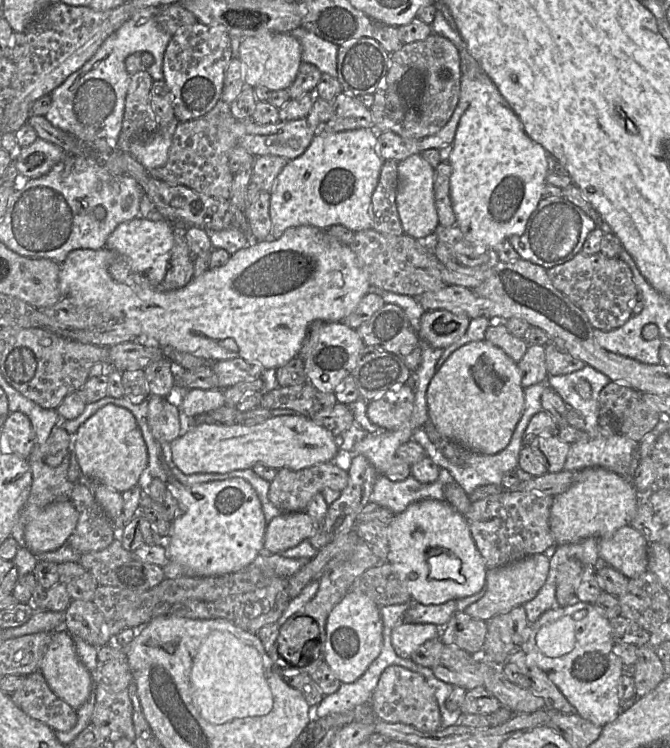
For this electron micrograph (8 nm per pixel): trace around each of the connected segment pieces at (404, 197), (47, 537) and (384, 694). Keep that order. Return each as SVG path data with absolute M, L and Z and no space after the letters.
M421 153L413 154L406 159L397 162L398 165L398 189L396 206L399 218L405 234L421 240L432 239L438 226L438 214L434 199L434 169Z
M71 500L48 504L25 527L27 549L33 554L59 549L75 531L78 520L79 512Z
M391 665L384 670L373 693L371 706L375 717L388 723L401 723L425 732L442 729L434 689L420 673L402 666Z

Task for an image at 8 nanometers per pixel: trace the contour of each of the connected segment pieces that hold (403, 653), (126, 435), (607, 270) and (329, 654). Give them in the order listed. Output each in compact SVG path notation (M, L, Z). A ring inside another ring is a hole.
M404 623L395 626L391 643L401 658L411 658L415 650L430 639L440 636L440 627L431 623Z
M107 404L86 420L75 435L75 452L85 478L120 493L138 485L148 465L148 451L136 418L129 410Z
M600 253L576 254L569 261L547 270L555 288L566 295L587 316L595 329L611 330L623 325L631 316L630 301L637 294L637 287L628 265L619 257L606 258Z
M349 591L333 608L326 624L325 660L342 683L353 683L379 656L383 644L380 607L368 596Z

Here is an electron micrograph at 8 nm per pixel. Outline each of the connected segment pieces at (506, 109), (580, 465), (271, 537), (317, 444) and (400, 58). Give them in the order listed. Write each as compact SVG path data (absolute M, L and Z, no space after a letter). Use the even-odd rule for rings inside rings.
M481 100L471 102L470 106L466 109L459 120L448 163L451 166L450 198L456 217L456 225L460 228L465 238L472 243L474 247L486 247L494 253L494 248L500 243L508 240L511 236L520 236L524 233L531 214L535 211L539 201L543 198L544 187L546 185L548 174L548 160L545 148L527 135L519 117L510 108L510 106L504 106L503 104L495 102L481 104Z
M585 365L582 369L566 375L548 375L547 384L550 385L562 398L562 400L585 418L585 432L587 440L577 441L570 445L570 450L566 459L564 470L568 472L582 471L587 468L602 467L615 472L627 481L634 480L634 472L637 467L634 450L637 442L621 434L611 434L603 436L599 427L599 395L601 390L611 381L611 379L596 370L590 365ZM579 381L588 381L591 385L591 396L583 399L576 391L576 384Z
M306 512L280 514L268 524L264 550L281 553L293 548L313 534L313 519Z
M301 414L275 416L259 424L223 425L196 423L183 435L170 443L172 460L185 474L227 473L234 470L252 469L256 464L262 464L277 470L288 468L302 470L316 464L333 462L339 453L337 437L326 428L316 424L312 419Z
M431 33L426 39L403 43L389 57L386 77L373 94L370 111L376 132L392 131L421 140L437 133L453 114L460 94L459 49L447 38Z

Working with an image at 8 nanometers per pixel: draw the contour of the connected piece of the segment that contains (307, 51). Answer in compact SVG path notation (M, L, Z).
M302 27L290 31L289 34L297 38L301 44L302 62L313 64L322 73L326 73L334 78L337 77L337 54L339 46L322 39Z

